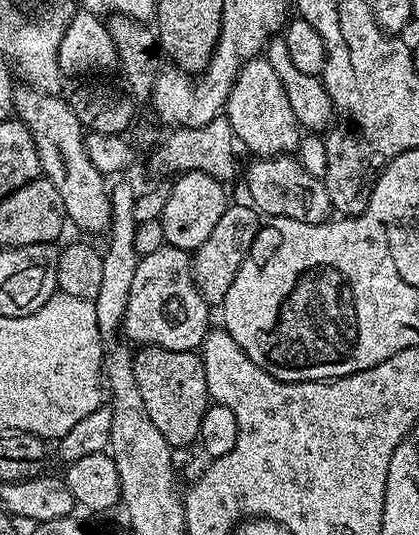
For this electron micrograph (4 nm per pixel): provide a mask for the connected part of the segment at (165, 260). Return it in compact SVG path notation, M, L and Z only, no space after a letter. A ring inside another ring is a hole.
M163 243L160 250L152 250L152 254L139 259L120 332L134 346L155 344L164 350L192 352L201 349L211 327L210 312L211 305L204 302L200 290L194 285L191 253Z

